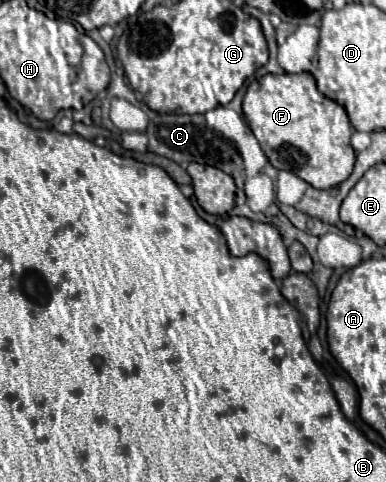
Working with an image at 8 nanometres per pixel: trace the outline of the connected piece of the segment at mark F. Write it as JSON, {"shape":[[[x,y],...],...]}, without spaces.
{"shape":[[[266,74],[254,80],[244,96],[244,118],[278,170],[294,172],[314,188],[332,188],[352,174],[352,124],[340,102],[320,94],[312,74]]]}

